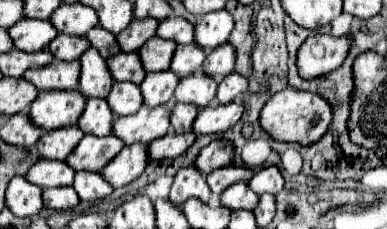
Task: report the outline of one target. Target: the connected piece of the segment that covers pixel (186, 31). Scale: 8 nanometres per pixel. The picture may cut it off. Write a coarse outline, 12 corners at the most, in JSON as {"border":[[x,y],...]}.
{"border":[[182,17],[160,21],[156,35],[192,43],[194,25]]}

